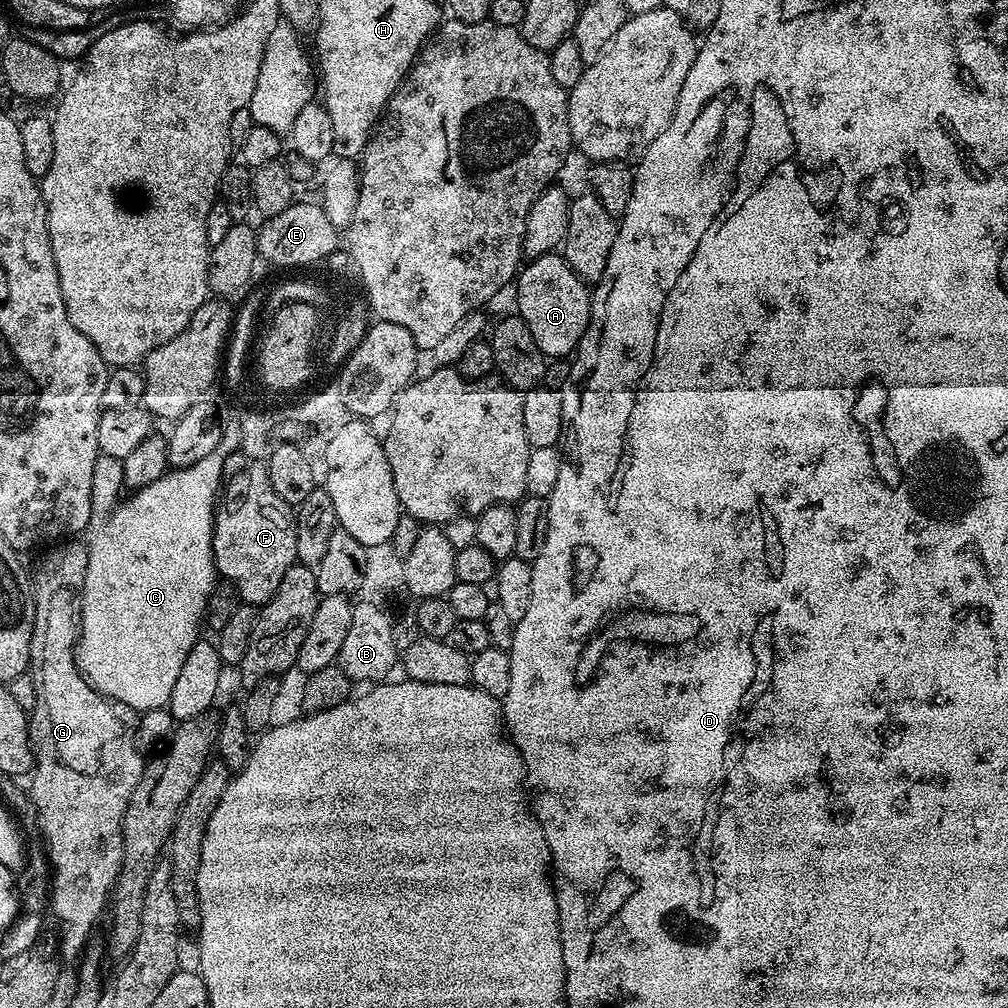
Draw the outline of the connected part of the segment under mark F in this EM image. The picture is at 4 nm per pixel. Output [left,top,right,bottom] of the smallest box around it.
[212,458,296,606]

